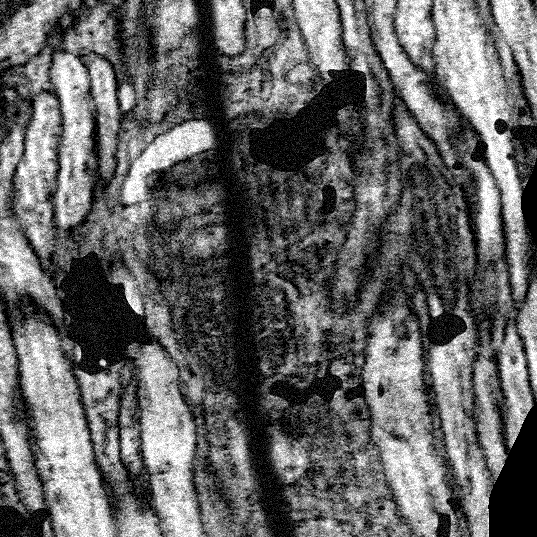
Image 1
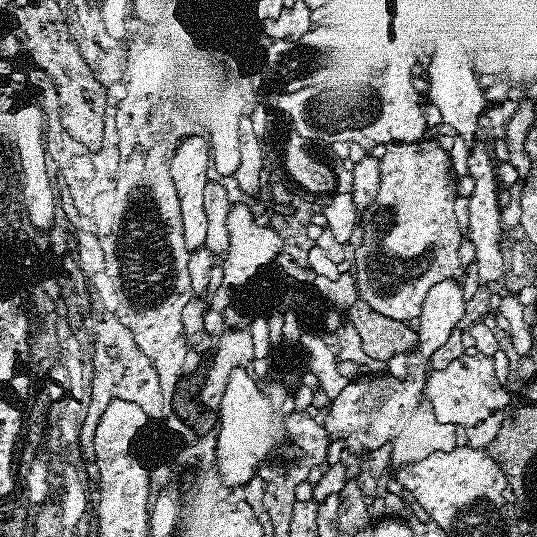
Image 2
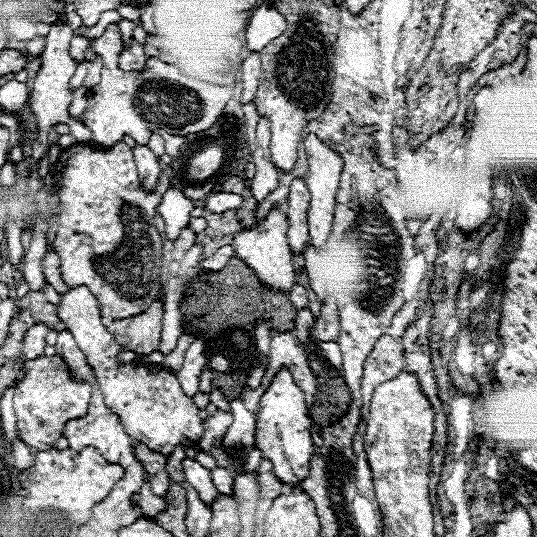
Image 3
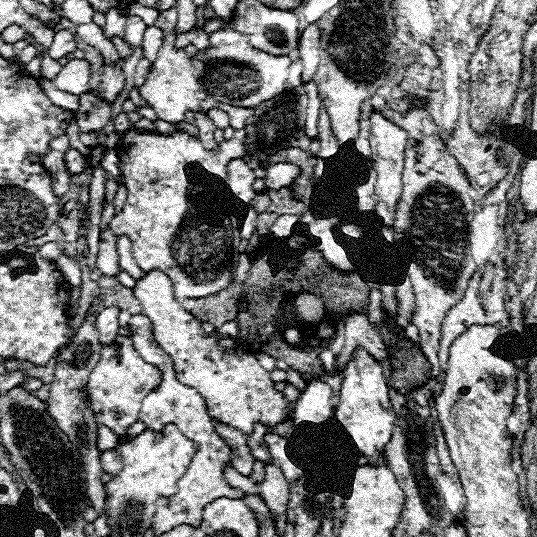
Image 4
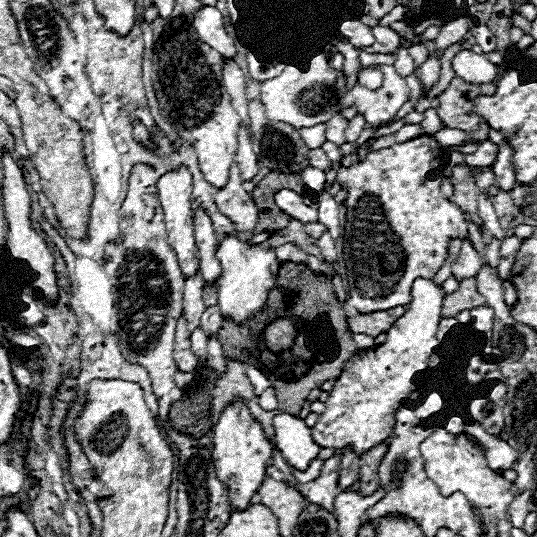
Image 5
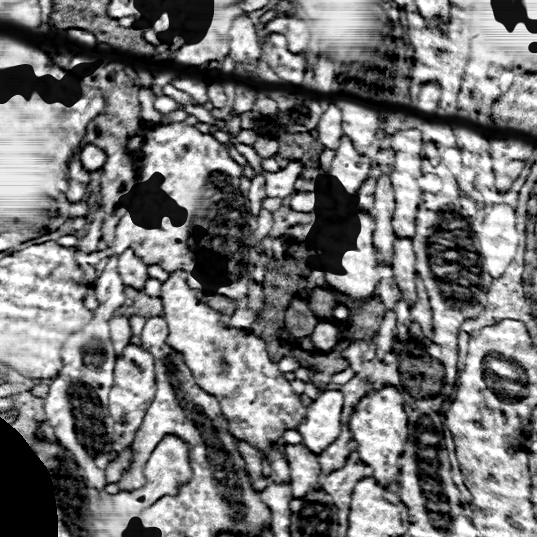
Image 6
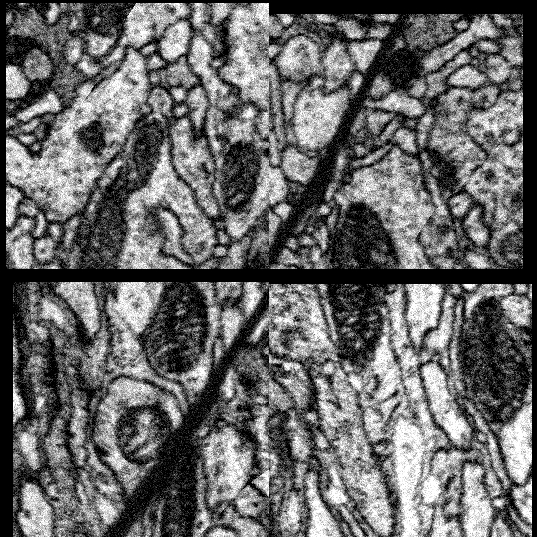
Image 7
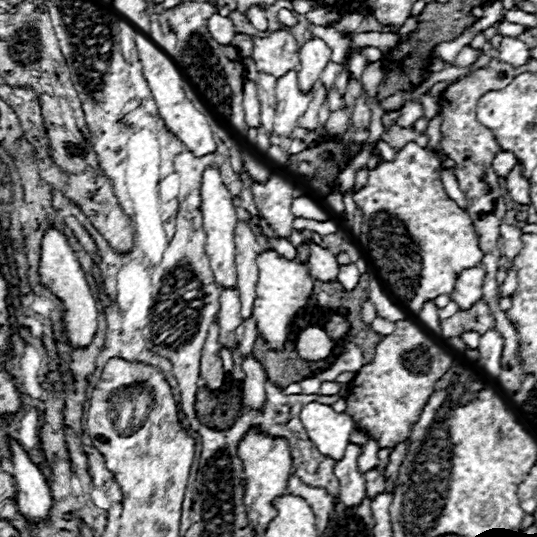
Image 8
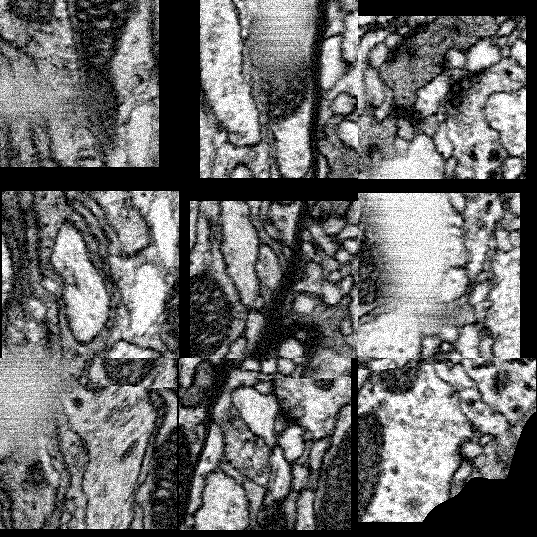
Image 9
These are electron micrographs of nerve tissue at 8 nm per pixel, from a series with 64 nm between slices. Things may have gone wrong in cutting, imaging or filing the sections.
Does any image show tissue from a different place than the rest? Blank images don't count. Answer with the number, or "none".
1

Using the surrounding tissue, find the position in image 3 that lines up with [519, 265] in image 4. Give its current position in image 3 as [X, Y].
[450, 305]

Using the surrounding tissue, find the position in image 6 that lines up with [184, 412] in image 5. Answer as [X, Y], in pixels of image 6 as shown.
[427, 370]

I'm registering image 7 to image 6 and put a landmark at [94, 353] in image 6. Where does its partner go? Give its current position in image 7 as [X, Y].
[226, 116]

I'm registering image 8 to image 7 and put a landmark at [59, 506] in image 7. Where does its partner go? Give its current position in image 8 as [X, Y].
[60, 495]

